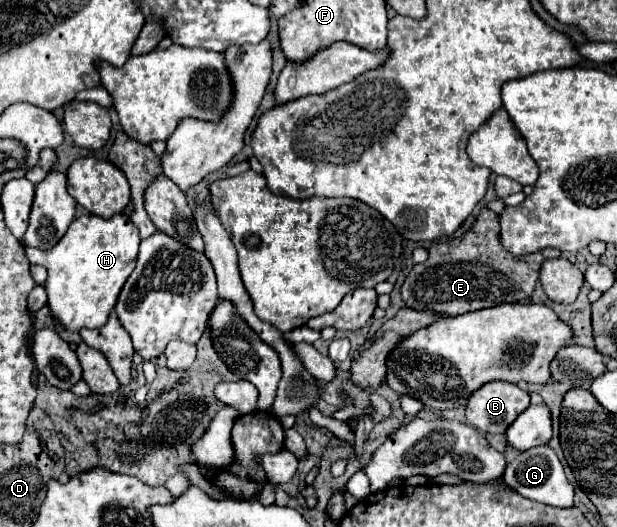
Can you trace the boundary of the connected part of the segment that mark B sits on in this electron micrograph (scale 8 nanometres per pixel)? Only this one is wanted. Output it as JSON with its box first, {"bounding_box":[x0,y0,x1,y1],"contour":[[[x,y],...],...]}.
{"bounding_box":[467,382,529,434],"contour":[[[489,382],[469,396],[467,422],[481,432],[503,434],[527,406],[529,394],[517,384]]]}

